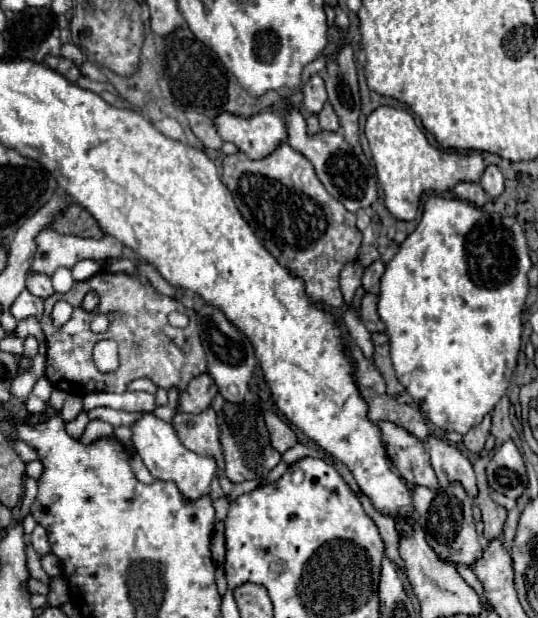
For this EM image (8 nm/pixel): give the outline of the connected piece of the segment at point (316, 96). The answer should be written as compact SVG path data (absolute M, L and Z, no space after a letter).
M312 75L310 81L306 85L300 87L302 95L304 95L304 109L308 113L320 113L324 101L326 101L326 89L324 89L324 81L320 75Z

